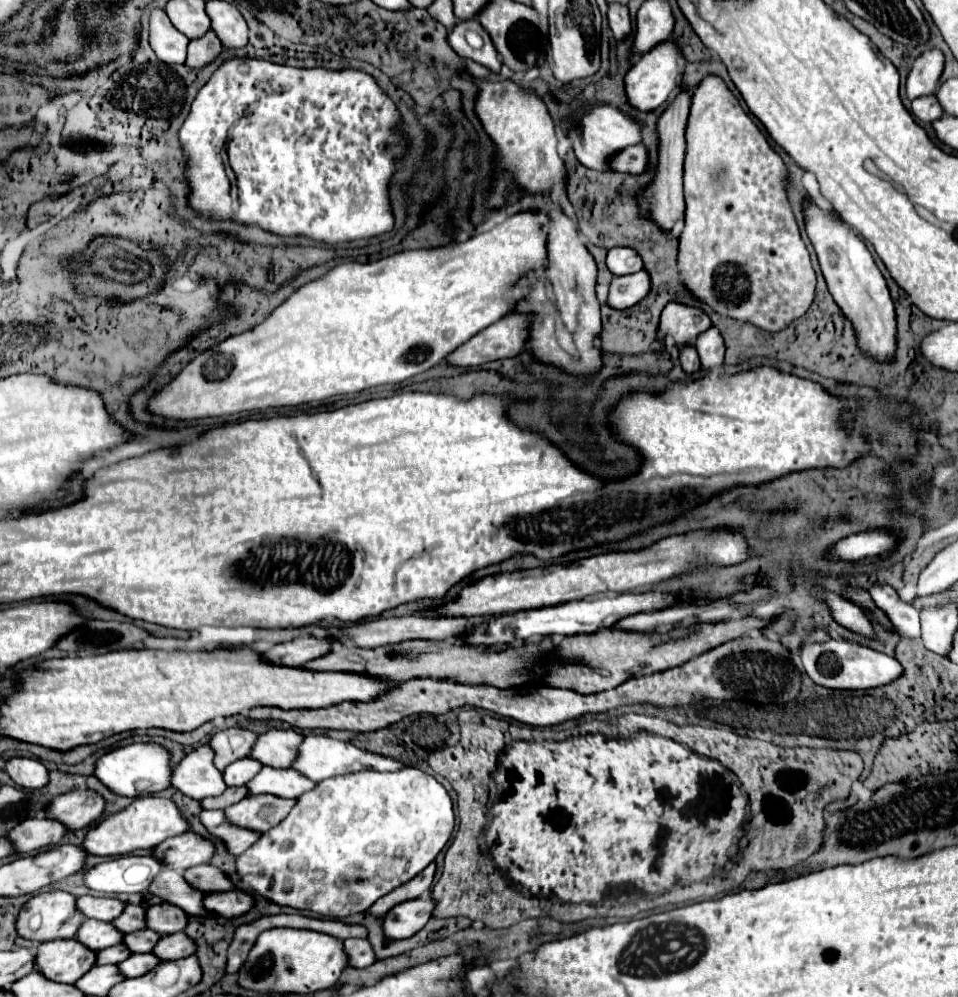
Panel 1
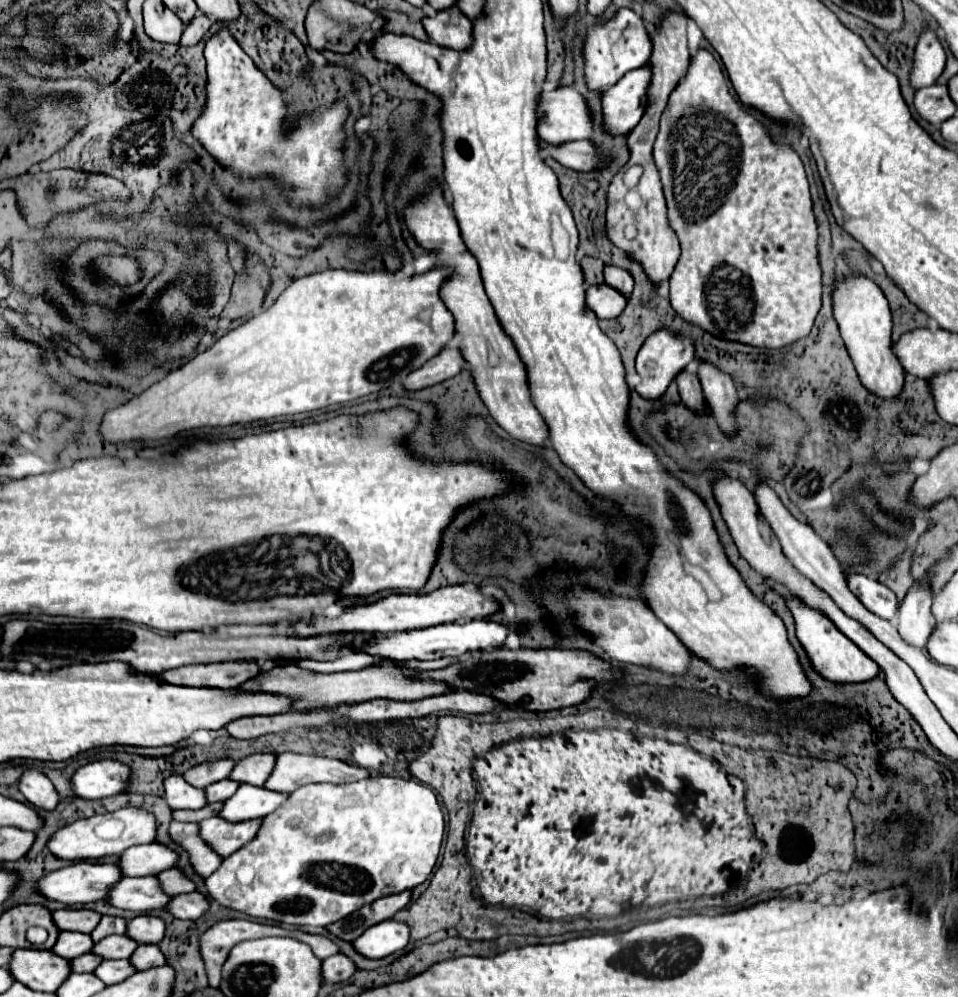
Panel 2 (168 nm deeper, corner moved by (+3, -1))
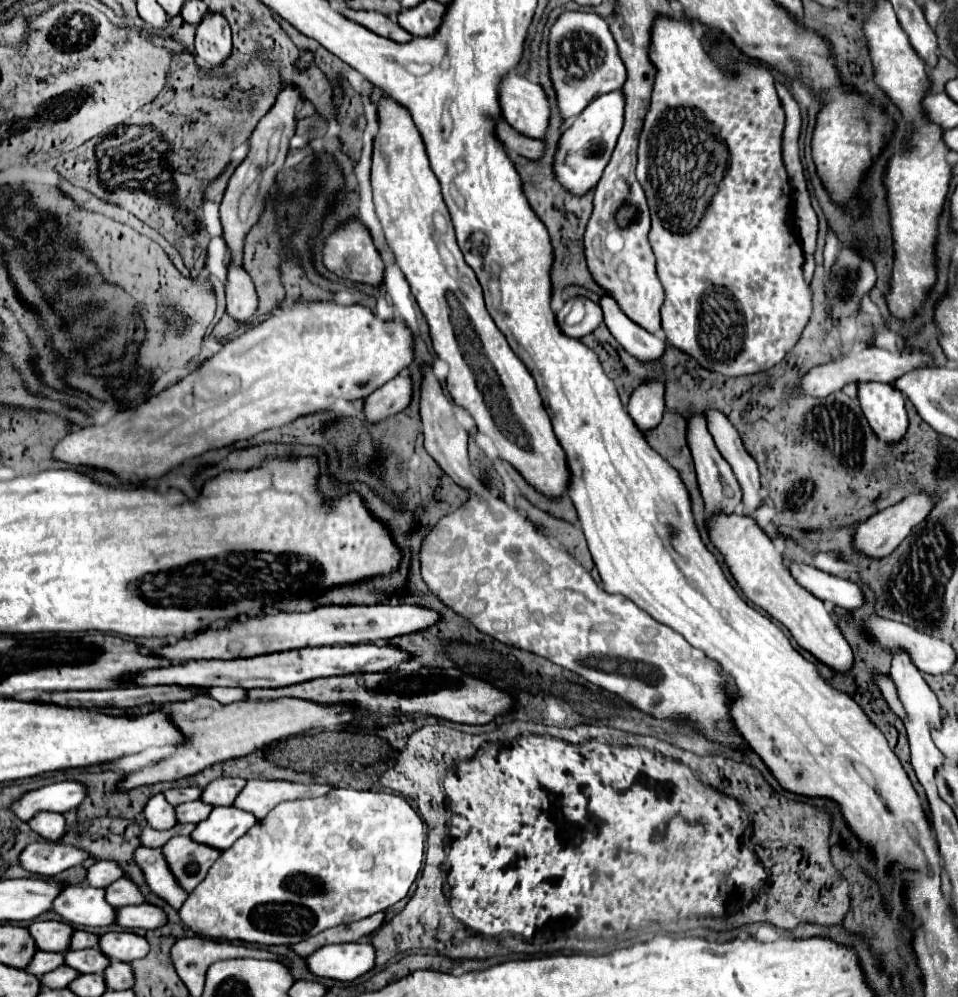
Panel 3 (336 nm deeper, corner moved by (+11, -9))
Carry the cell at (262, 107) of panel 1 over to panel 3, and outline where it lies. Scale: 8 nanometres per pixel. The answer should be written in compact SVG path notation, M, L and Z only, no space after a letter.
M206 13L196 27L196 57L204 59L210 67L222 67L232 55L230 25L218 13Z

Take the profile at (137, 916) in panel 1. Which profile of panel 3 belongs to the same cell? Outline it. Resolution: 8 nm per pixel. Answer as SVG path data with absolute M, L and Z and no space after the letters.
M76 931L72 941L70 941L70 949L88 949L88 947L96 947L98 945L98 935L96 933L88 933L88 931Z

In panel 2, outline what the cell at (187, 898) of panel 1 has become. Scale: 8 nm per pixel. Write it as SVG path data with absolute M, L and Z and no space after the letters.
M122 877L118 883L114 883L114 887L110 887L106 901L112 907L124 911L146 913L162 909L170 901L170 897L162 895L156 877Z

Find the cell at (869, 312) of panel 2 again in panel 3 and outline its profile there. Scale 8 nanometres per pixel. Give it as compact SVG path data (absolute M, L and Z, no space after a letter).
M878 381L858 383L858 401L880 439L900 441L904 437L908 415L904 409L904 395L896 387Z

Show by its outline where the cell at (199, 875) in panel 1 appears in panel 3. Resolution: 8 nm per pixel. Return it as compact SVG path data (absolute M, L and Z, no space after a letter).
M122 877L106 887L106 901L114 907L126 907L126 905L142 905L146 903L146 897L142 895L140 887L134 881Z

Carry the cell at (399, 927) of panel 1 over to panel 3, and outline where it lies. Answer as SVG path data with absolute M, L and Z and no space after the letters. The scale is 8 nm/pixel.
M370 943L326 945L308 957L308 967L316 977L352 981L374 967L374 955Z

